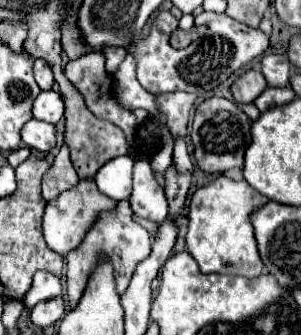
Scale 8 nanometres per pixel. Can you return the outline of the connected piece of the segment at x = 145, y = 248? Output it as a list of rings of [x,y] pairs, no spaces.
[[[126,200],[120,201],[117,204],[116,209],[112,209],[112,213],[100,213],[100,217],[96,217],[96,225],[92,225],[92,229],[86,233],[84,241],[72,249],[72,253],[68,253],[66,257],[66,263],[68,263],[68,299],[70,299],[70,305],[74,307],[86,287],[86,281],[88,281],[88,275],[90,271],[96,267],[98,263],[98,255],[100,253],[106,253],[108,259],[112,261],[114,269],[116,269],[116,285],[118,285],[118,293],[124,293],[132,275],[134,275],[134,269],[136,265],[148,257],[148,253],[152,251],[152,241],[150,241],[150,235],[148,231],[138,225],[134,219],[132,219],[132,209],[130,203]]]

